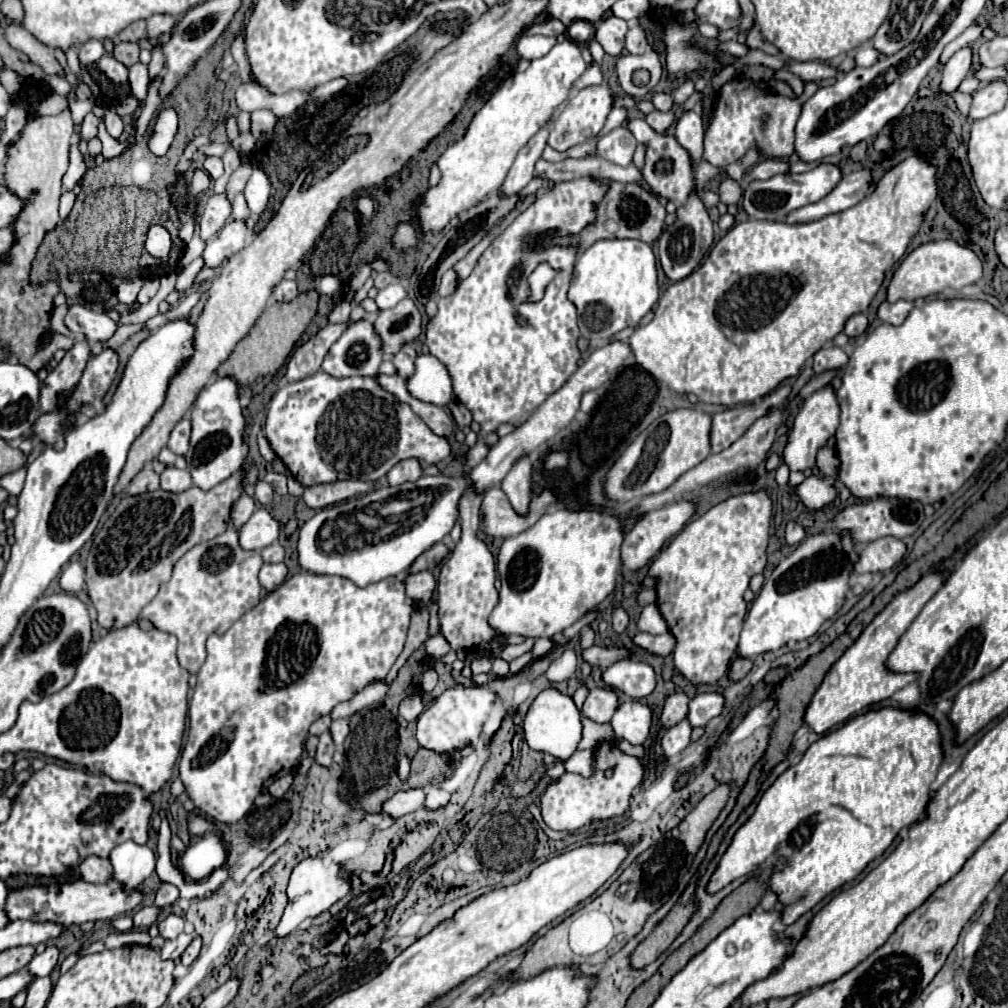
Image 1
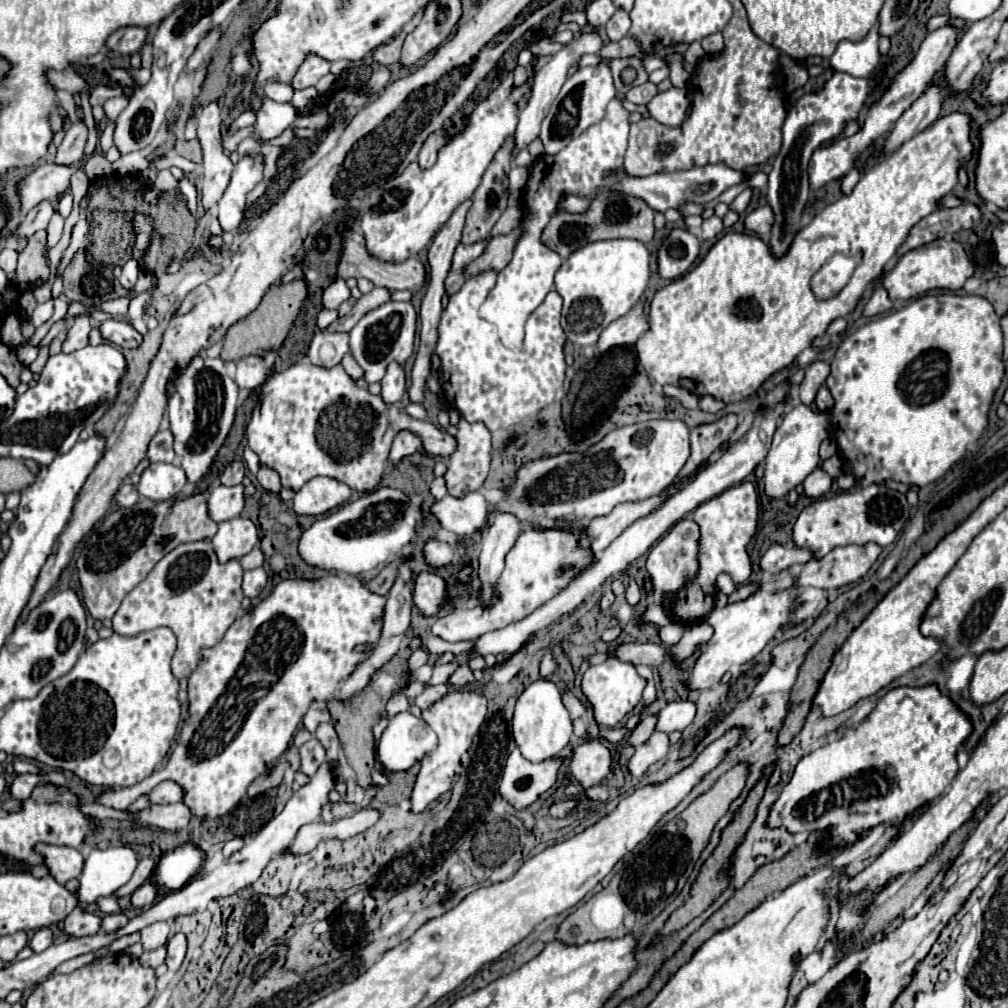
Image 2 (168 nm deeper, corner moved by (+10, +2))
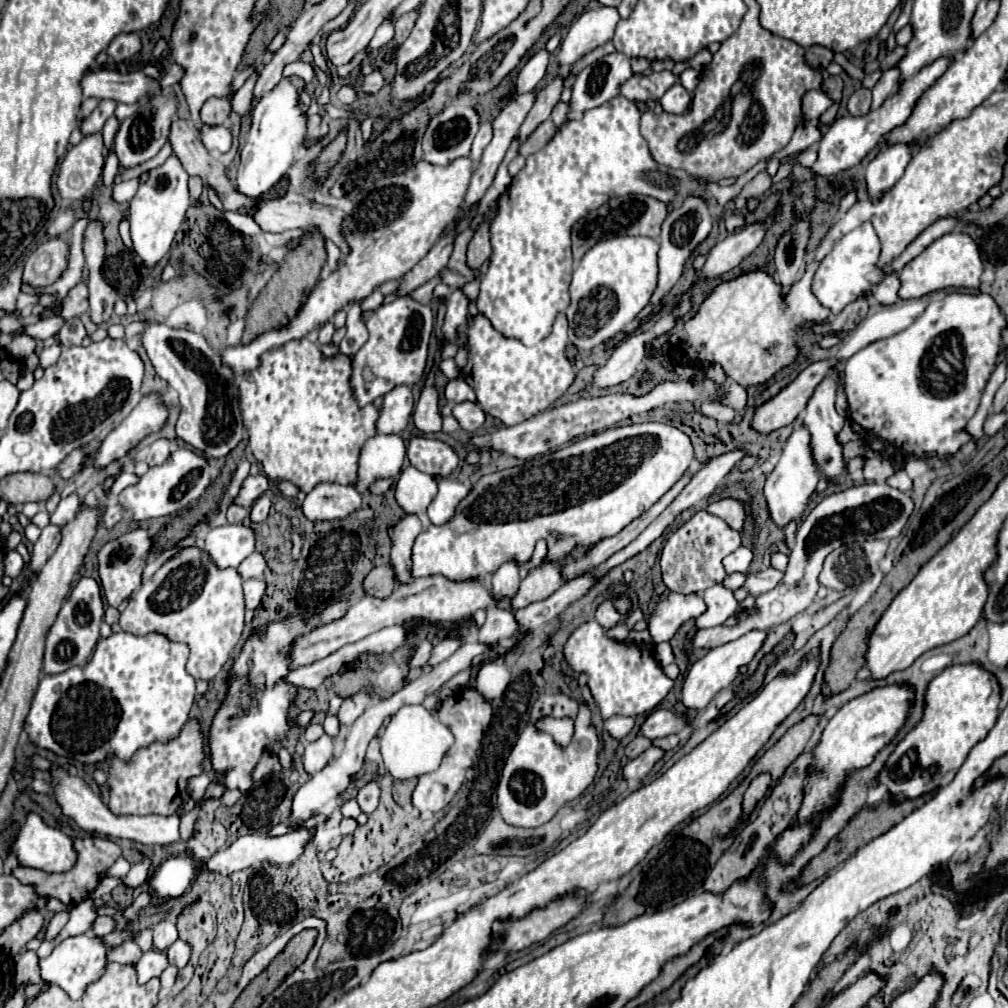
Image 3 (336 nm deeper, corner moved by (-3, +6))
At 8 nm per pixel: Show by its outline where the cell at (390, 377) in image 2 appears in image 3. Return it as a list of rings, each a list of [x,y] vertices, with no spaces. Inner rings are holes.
[[[406,384],[396,386],[390,390],[380,406],[380,418],[378,418],[378,432],[380,434],[398,434],[406,428],[410,416],[414,410],[414,396],[412,388]]]

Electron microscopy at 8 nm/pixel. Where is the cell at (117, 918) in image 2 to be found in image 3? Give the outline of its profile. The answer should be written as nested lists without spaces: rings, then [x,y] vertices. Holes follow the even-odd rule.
[[[98,916],[96,922],[92,924],[92,932],[94,932],[96,936],[104,936],[104,934],[112,932],[114,926],[116,926],[116,920],[114,920],[112,916]]]

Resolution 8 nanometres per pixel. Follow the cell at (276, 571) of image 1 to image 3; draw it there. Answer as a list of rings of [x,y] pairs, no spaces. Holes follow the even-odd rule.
[[[250,578],[244,582],[244,598],[246,608],[258,608],[262,602],[262,596],[266,592],[266,582],[262,578]]]

